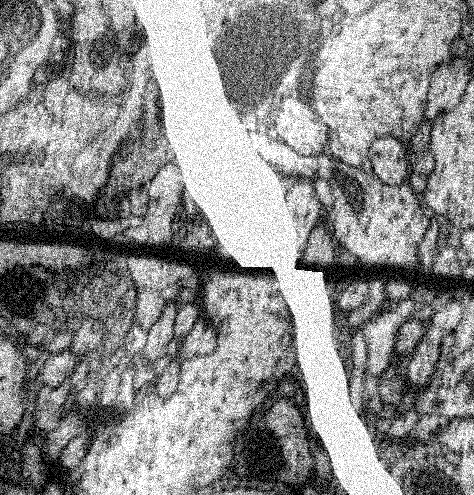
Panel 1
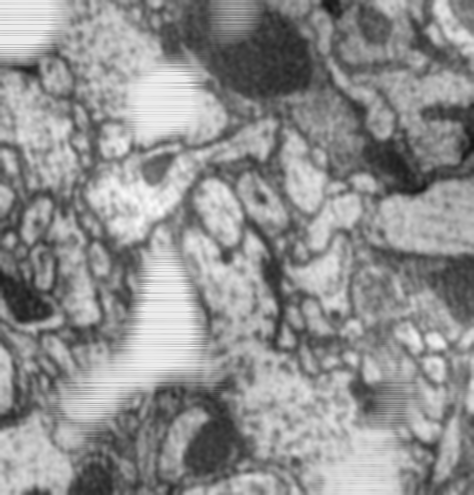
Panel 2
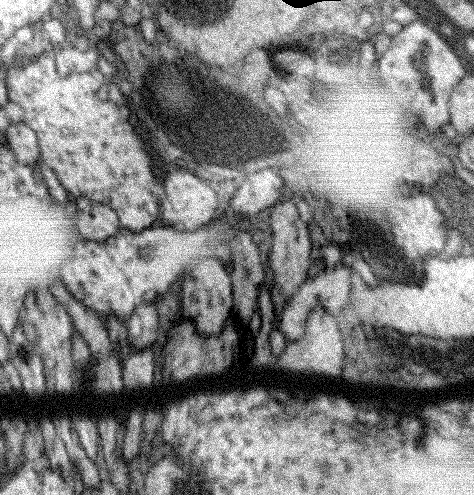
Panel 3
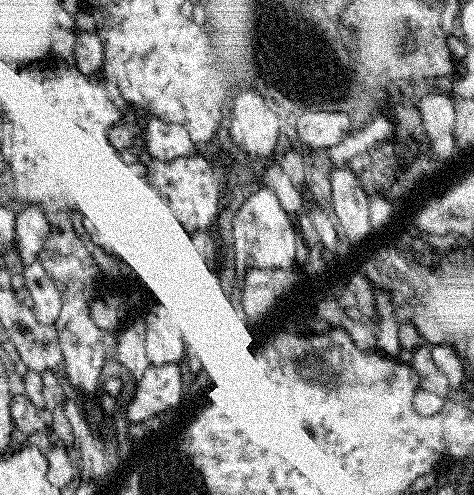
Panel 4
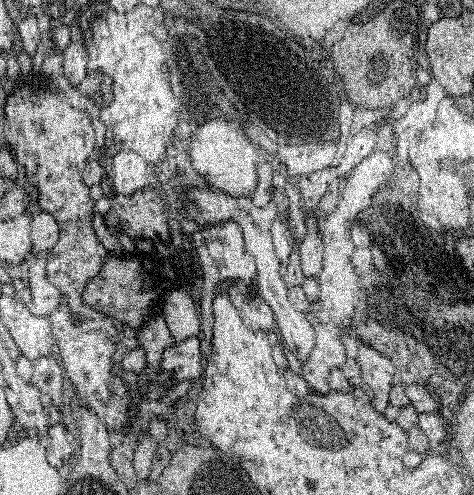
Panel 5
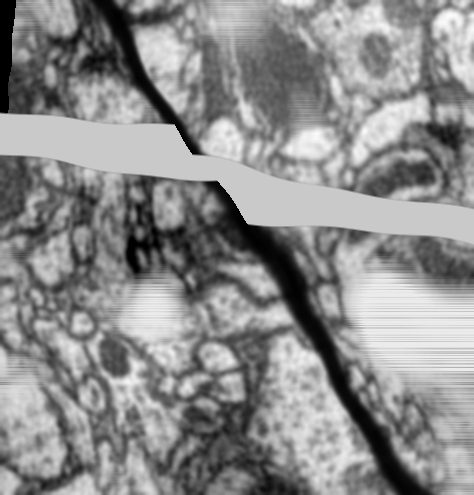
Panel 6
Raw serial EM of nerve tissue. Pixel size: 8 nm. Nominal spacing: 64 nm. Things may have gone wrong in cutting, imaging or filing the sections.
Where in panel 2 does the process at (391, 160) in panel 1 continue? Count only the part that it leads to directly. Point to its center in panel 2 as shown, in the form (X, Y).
(115, 139)

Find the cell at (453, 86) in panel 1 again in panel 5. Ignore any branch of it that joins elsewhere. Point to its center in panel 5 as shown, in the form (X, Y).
(75, 61)

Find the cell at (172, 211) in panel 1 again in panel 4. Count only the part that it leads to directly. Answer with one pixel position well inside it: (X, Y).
(350, 201)

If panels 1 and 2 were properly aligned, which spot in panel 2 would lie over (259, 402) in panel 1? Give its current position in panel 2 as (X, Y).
(221, 399)

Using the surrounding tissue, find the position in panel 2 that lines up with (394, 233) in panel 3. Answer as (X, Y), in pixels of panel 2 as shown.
(412, 154)

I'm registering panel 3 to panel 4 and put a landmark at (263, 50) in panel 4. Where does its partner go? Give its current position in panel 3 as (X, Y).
(186, 125)

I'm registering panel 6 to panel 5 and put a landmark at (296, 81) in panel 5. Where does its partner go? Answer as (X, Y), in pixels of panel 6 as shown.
(284, 54)

